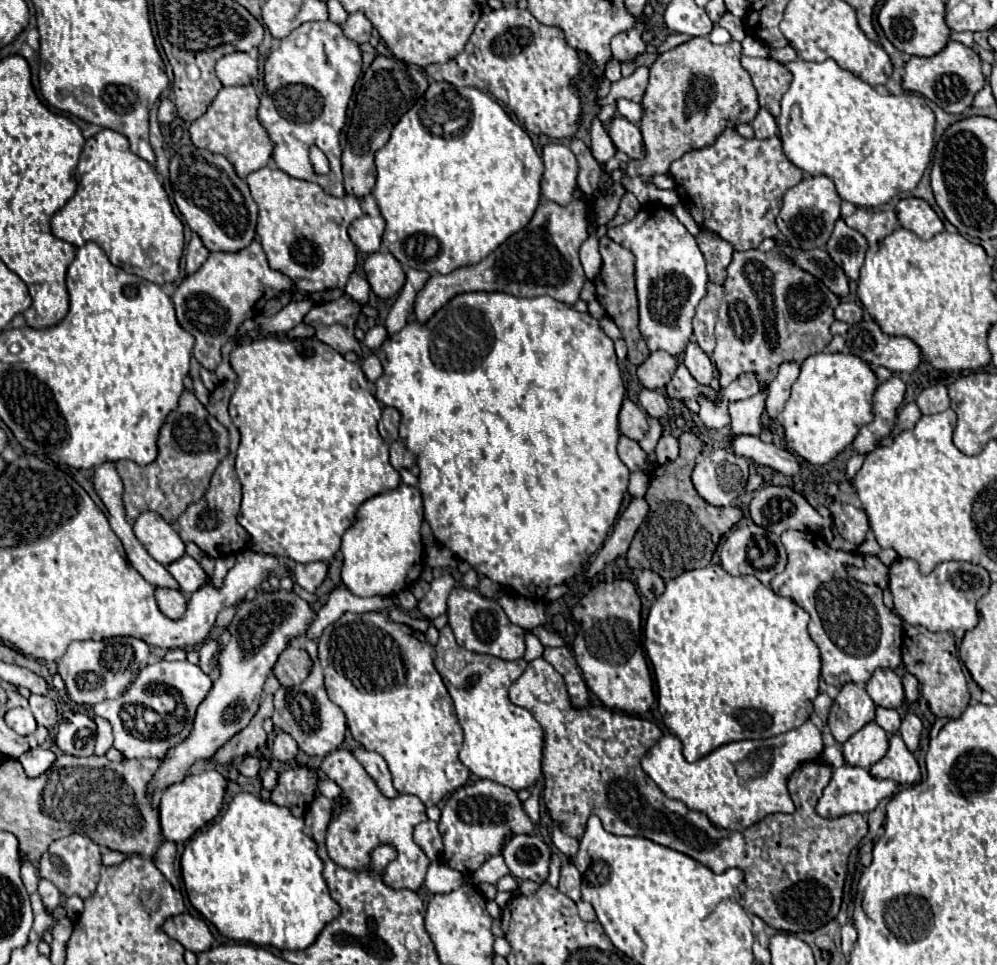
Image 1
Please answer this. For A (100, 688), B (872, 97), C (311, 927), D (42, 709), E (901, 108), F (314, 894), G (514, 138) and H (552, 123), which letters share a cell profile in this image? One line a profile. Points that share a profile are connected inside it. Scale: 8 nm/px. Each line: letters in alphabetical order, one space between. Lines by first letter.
A
B E
C F
D
G
H

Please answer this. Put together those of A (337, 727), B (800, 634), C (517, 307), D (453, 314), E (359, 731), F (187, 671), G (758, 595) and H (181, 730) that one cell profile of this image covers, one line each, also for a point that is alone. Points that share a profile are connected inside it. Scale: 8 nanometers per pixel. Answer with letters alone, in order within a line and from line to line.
A
B G
C D
E
F H

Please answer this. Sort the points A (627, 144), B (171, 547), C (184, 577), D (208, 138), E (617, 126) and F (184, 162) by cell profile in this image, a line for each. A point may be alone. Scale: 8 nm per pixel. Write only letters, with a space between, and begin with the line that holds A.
A E
B
C
D
F

